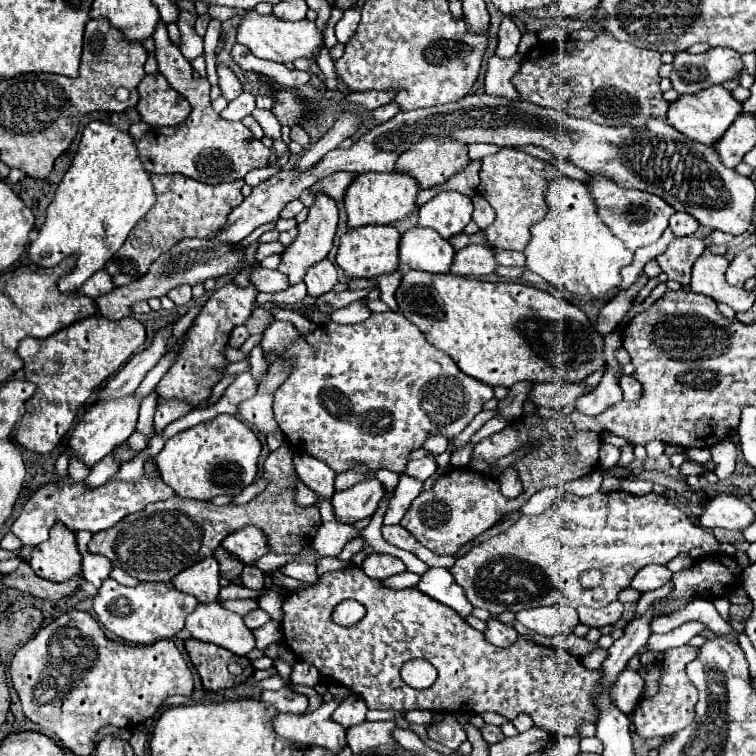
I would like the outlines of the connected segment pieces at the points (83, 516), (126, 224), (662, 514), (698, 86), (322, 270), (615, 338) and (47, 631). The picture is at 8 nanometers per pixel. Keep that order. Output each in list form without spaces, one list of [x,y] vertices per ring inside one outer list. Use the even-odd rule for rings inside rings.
[[[108,455],[106,459],[102,459],[100,463],[94,465],[94,469],[90,471],[90,475],[84,479],[84,483],[74,483],[74,485],[66,485],[66,477],[60,479],[54,485],[46,485],[40,487],[24,505],[22,513],[18,515],[18,519],[12,523],[12,533],[22,541],[22,545],[40,545],[48,539],[48,531],[56,521],[62,521],[70,531],[80,531],[80,529],[88,529],[92,533],[110,529],[112,525],[116,525],[118,521],[122,521],[126,515],[136,513],[140,509],[144,509],[148,503],[156,503],[162,499],[170,499],[174,493],[168,489],[168,485],[164,485],[158,479],[148,479],[146,475],[142,477],[140,483],[106,483],[110,475],[114,475],[120,467],[114,465],[112,457]],[[84,485],[87,485],[94,491],[88,491]]]
[[[92,121],[86,125],[78,153],[48,205],[46,223],[42,225],[38,239],[30,243],[30,259],[40,267],[54,267],[76,253],[76,269],[58,283],[62,293],[76,291],[124,245],[132,227],[154,207],[154,203],[156,193],[150,173],[144,169],[130,133],[102,121]]]
[[[598,491],[588,497],[562,493],[544,513],[520,517],[508,531],[484,541],[478,547],[472,547],[470,553],[456,559],[456,563],[450,567],[450,573],[464,589],[468,601],[474,607],[488,609],[492,615],[500,615],[504,611],[518,613],[522,609],[554,603],[570,607],[606,607],[608,603],[618,599],[620,591],[630,587],[630,581],[634,579],[634,573],[638,573],[638,569],[652,563],[666,565],[678,553],[688,553],[696,547],[702,547],[706,553],[716,553],[720,543],[716,541],[712,531],[696,527],[666,497],[660,497],[656,493],[638,497],[624,491]],[[592,569],[602,573],[602,583],[596,587],[584,587],[580,583],[580,575]]]
[[[716,47],[704,55],[692,55],[688,51],[676,53],[672,61],[670,83],[680,95],[698,93],[706,87],[720,85],[728,79],[738,77],[742,59],[734,49]]]
[[[324,259],[324,261],[320,261],[308,269],[304,283],[308,287],[310,297],[320,297],[320,295],[332,291],[332,287],[338,283],[336,267],[328,259]]]
[[[610,333],[610,335],[604,337],[604,341],[606,341],[606,347],[604,347],[606,365],[610,365],[610,367],[620,367],[620,363],[618,363],[616,357],[614,357],[616,349],[622,347],[622,337],[620,337],[620,333]]]
[[[82,611],[60,615],[50,625],[42,627],[34,639],[24,643],[10,663],[10,679],[20,697],[24,715],[54,735],[62,747],[70,749],[74,755],[90,755],[94,751],[94,737],[100,727],[114,725],[134,729],[154,715],[166,697],[190,697],[194,689],[192,673],[170,639],[156,641],[154,645],[128,645],[112,641],[104,635],[98,621],[90,613]]]

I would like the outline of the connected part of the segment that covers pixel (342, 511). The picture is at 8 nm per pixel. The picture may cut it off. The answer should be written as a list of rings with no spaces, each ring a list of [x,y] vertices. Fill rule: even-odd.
[[[366,479],[346,491],[338,491],[332,497],[334,517],[342,525],[354,525],[366,517],[372,517],[380,499],[384,497],[382,483],[378,479]]]

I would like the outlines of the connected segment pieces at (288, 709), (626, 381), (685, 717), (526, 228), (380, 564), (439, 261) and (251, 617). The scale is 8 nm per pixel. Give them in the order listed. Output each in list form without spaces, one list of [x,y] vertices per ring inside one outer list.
[[[282,687],[278,691],[262,691],[262,701],[276,707],[280,713],[302,713],[308,707],[308,697],[288,687]]]
[[[622,375],[620,377],[620,387],[624,391],[624,401],[636,401],[642,395],[642,385],[634,377]]]
[[[686,645],[666,651],[666,657],[662,661],[664,671],[660,681],[660,693],[650,699],[642,699],[634,711],[634,727],[640,737],[666,737],[676,733],[678,729],[688,727],[690,721],[694,721],[694,705],[698,701],[698,691],[694,683],[686,677],[684,669],[696,655],[698,655],[698,649],[686,647]]]
[[[500,149],[496,155],[488,155],[482,159],[482,171],[480,171],[480,185],[478,193],[494,207],[496,219],[490,227],[486,227],[482,233],[486,237],[486,245],[498,253],[498,251],[524,251],[524,247],[530,241],[530,227],[544,219],[548,213],[548,207],[544,205],[544,191],[548,189],[550,181],[556,177],[558,169],[546,161],[540,161],[532,155],[526,155],[518,149]]]
[[[372,553],[372,555],[368,555],[368,557],[364,559],[364,563],[362,563],[360,569],[366,571],[368,577],[374,577],[374,579],[382,581],[382,579],[386,579],[386,577],[390,577],[390,575],[396,575],[396,573],[406,571],[406,565],[404,565],[400,559],[392,557],[392,555]]]
[[[414,227],[400,239],[400,265],[404,265],[406,269],[442,275],[450,271],[452,261],[452,245],[434,229]]]
[[[256,609],[256,611],[252,611],[252,613],[248,613],[244,617],[244,623],[246,623],[248,629],[258,629],[268,621],[270,621],[270,615],[266,611],[262,611],[262,609]]]

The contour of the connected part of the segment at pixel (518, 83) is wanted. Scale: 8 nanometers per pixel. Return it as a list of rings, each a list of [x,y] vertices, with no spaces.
[[[602,31],[588,43],[568,39],[536,45],[524,57],[520,71],[512,77],[512,85],[522,101],[562,109],[600,125],[642,127],[650,117],[666,119],[668,103],[660,91],[660,65],[660,53],[620,43],[608,31]]]

